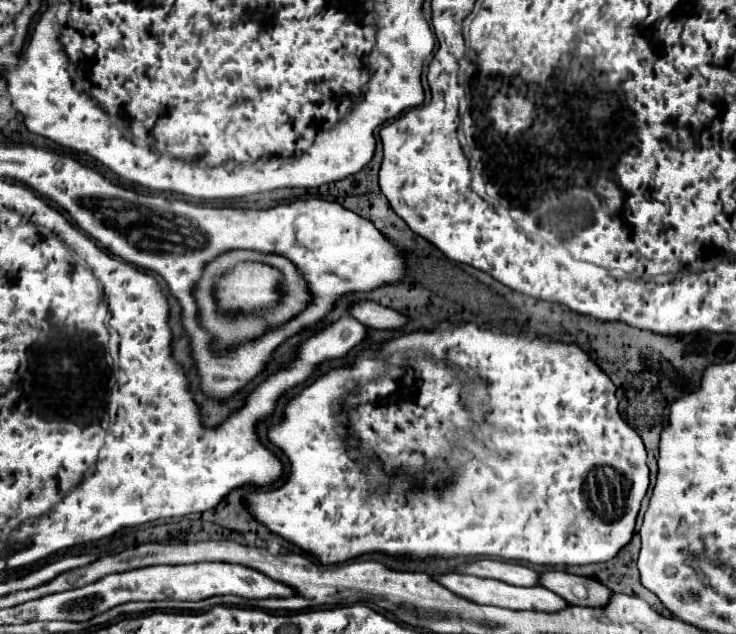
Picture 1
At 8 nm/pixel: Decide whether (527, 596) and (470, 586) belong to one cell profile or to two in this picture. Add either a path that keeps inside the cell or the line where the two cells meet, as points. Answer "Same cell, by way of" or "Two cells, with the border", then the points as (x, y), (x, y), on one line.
Same cell, by way of (499, 592)

